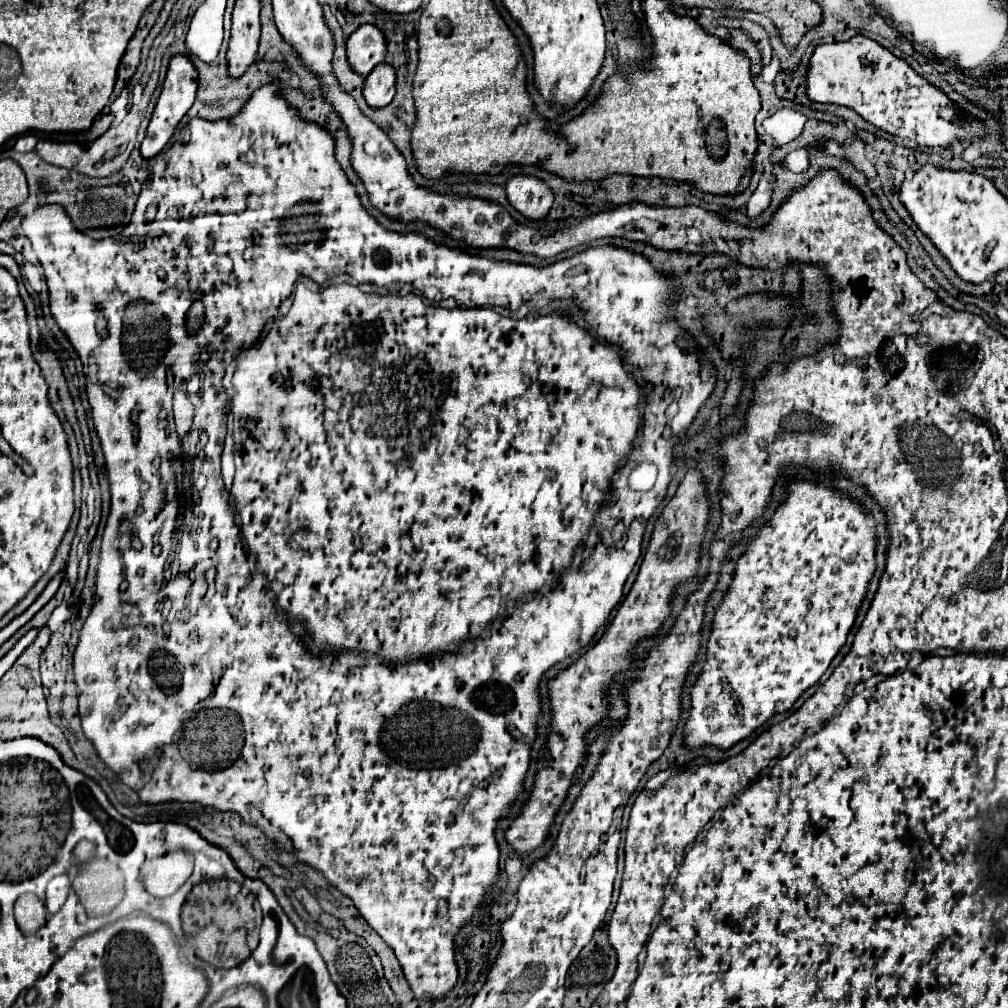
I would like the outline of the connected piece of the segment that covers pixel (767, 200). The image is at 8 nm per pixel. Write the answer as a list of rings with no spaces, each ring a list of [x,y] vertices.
[[[761,179],[747,205],[747,216],[753,220],[764,212],[771,203],[772,187],[767,179]]]

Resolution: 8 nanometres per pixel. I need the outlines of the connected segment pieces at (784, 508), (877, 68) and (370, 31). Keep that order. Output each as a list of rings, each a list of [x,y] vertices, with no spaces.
[[[793,480],[789,488],[793,486],[795,490],[787,492],[771,520],[749,540],[735,564],[733,582],[715,608],[707,658],[689,692],[691,712],[683,728],[683,746],[687,750],[703,746],[729,750],[749,738],[773,714],[787,712],[809,686],[819,682],[855,624],[867,584],[875,572],[879,524],[847,492],[837,492],[811,480]]]
[[[861,34],[847,42],[819,44],[815,48],[811,56],[807,94],[811,100],[821,104],[841,104],[853,108],[877,128],[899,138],[915,140],[919,146],[949,146],[953,138],[977,136],[983,132],[983,126],[979,122],[971,122],[969,118],[965,120],[965,114],[955,110],[951,116],[949,108],[955,104],[949,102],[945,92],[931,86],[905,60]]]
[[[363,24],[361,28],[357,28],[347,40],[349,66],[361,76],[367,76],[377,64],[381,64],[385,52],[385,36],[371,24]]]

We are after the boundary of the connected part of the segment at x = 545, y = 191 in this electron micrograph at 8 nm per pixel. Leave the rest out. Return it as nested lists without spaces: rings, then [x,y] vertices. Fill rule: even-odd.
[[[513,176],[505,190],[511,206],[529,220],[543,220],[551,210],[553,192],[539,178]]]

